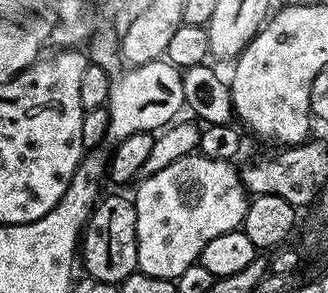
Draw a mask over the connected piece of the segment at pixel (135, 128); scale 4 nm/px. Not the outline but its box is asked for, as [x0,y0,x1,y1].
[107,58,185,142]

